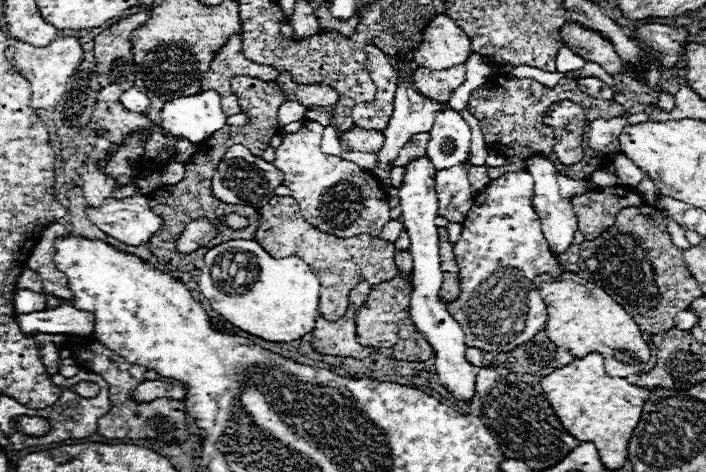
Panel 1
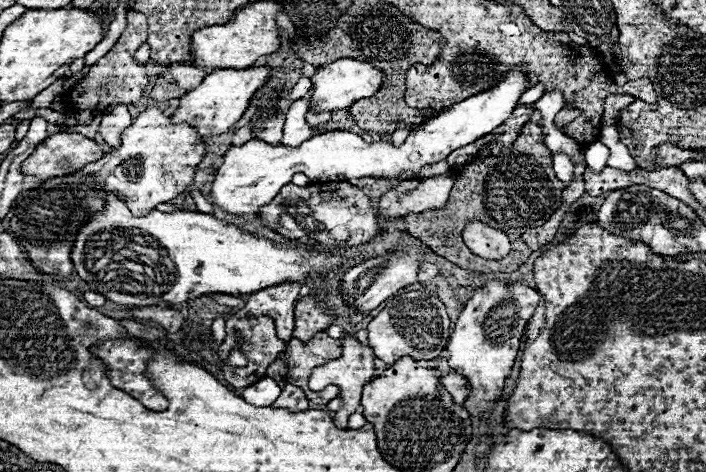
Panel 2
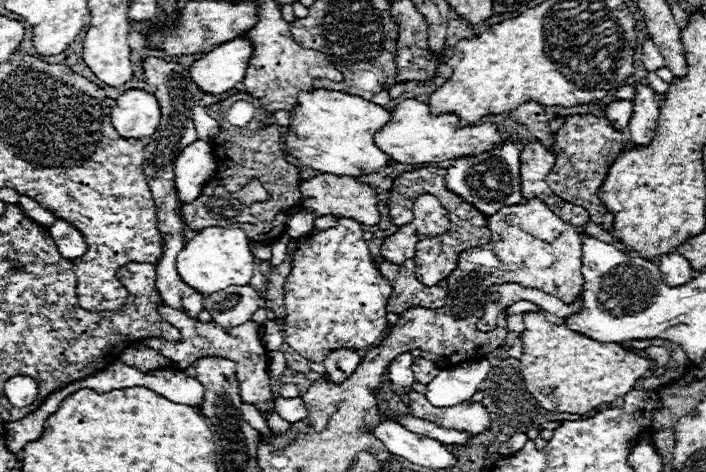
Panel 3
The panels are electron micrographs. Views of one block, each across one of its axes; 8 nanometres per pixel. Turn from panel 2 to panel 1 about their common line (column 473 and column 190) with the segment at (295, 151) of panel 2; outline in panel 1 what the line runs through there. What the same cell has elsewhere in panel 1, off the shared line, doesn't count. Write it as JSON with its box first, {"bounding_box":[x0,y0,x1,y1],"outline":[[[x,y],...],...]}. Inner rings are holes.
{"bounding_box":[154,90,226,144],"outline":[[[208,90],[196,96],[184,96],[168,102],[162,108],[162,122],[154,126],[160,126],[174,138],[184,138],[192,144],[200,144],[224,124],[226,114],[220,106],[220,94]]]}

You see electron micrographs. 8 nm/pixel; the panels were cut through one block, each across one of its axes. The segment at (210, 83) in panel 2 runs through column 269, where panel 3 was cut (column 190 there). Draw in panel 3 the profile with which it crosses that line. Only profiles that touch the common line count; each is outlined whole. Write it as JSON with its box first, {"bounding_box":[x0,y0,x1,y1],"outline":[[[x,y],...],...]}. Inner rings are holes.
{"bounding_box":[190,36,252,96],"outline":[[[238,36],[230,42],[220,44],[210,54],[202,56],[190,66],[192,82],[206,94],[218,96],[232,90],[242,82],[248,62],[252,56],[252,44]]]}

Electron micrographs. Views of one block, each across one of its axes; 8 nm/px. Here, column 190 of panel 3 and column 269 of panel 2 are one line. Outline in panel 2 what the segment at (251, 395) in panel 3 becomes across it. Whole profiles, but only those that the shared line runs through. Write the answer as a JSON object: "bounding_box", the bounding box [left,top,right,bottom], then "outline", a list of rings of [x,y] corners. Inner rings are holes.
{"bounding_box":[218,316,284,388],"outline":[[[250,316],[250,318],[242,318],[242,320],[234,320],[234,318],[228,318],[226,320],[226,340],[224,344],[220,344],[218,348],[218,356],[220,360],[228,358],[228,354],[240,344],[244,342],[244,354],[248,358],[248,366],[244,368],[234,368],[234,366],[222,366],[222,372],[224,372],[224,378],[228,380],[228,384],[232,388],[246,388],[246,386],[252,386],[254,382],[258,382],[264,374],[266,374],[266,368],[276,360],[276,356],[284,350],[284,342],[276,336],[276,328],[274,328],[274,322],[272,318],[268,316]]]}

